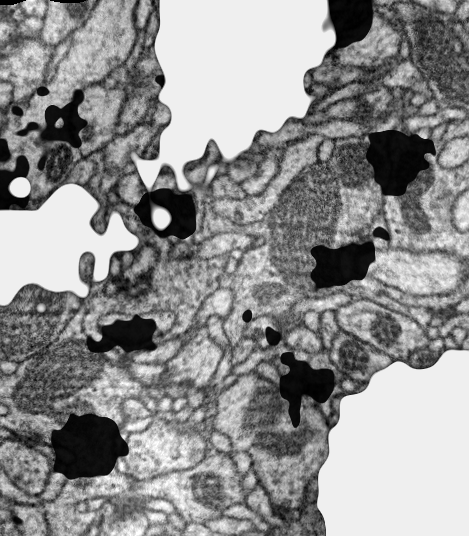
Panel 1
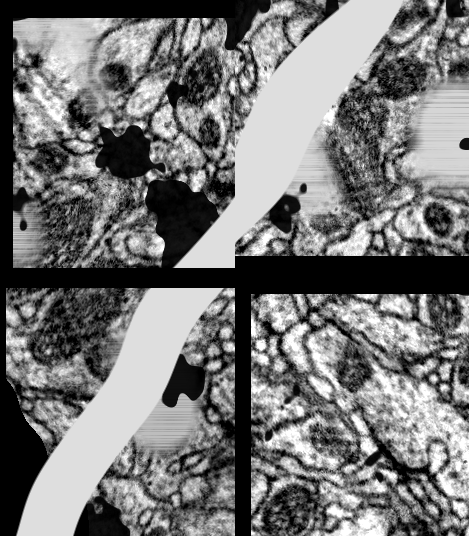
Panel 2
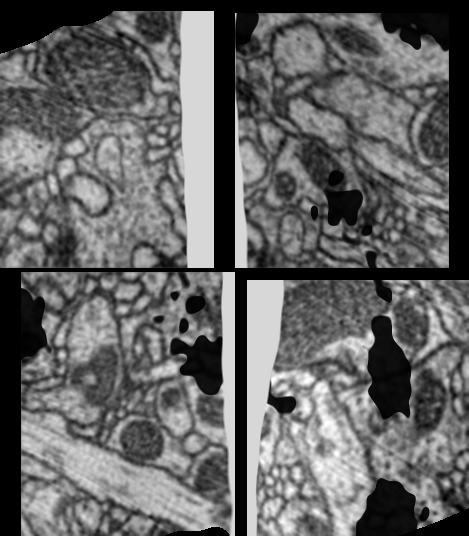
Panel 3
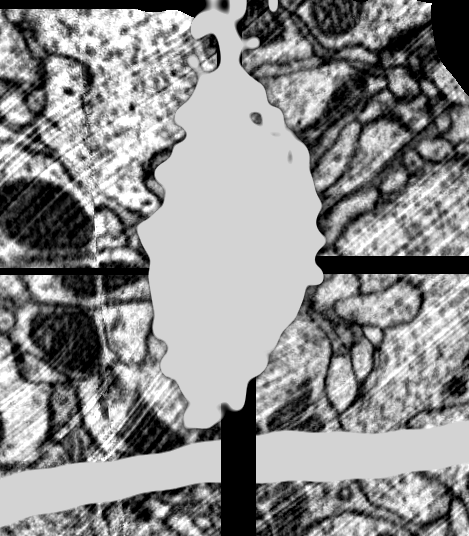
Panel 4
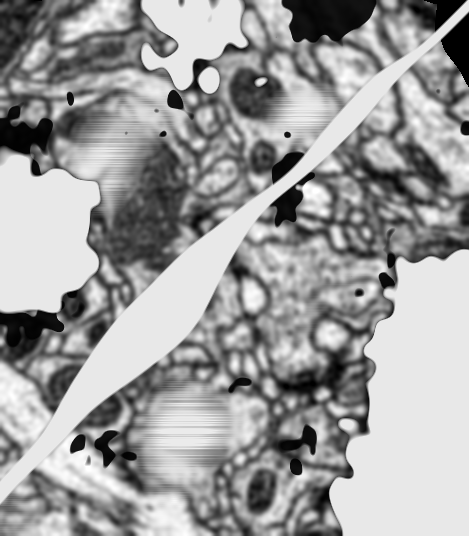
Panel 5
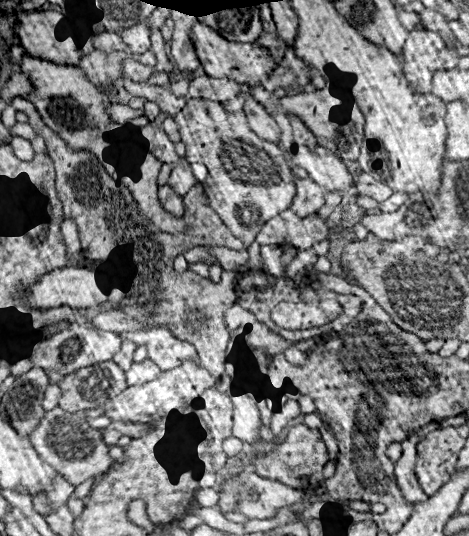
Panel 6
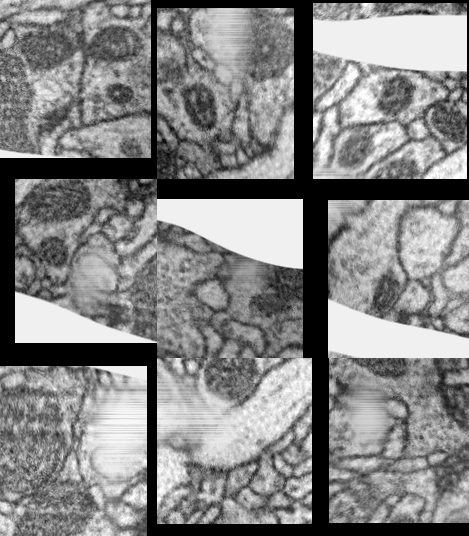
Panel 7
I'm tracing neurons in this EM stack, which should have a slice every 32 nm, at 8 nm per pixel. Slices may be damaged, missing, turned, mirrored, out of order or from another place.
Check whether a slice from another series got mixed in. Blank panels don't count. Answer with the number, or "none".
4

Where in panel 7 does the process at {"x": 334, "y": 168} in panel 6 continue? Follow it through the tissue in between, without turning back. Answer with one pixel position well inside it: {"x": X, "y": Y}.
{"x": 464, "y": 277}

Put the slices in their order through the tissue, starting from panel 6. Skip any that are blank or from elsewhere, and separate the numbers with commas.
6, 2, 1, 7, 5, 3

